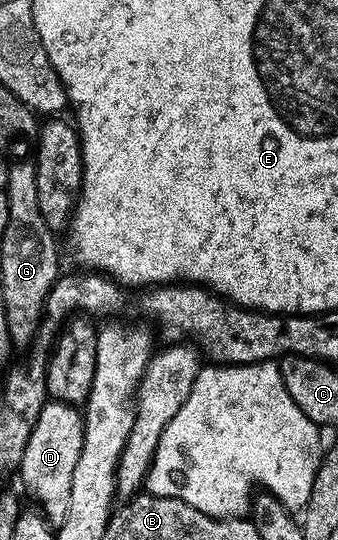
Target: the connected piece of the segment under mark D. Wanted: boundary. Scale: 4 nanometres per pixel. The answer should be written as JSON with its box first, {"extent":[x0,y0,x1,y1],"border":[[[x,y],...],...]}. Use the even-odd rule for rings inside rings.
{"extent":[20,400,83,524],"border":[[[47,400],[30,427],[28,444],[20,463],[22,486],[39,502],[37,505],[41,513],[51,524],[61,523],[67,515],[72,476],[80,458],[82,437],[83,415],[75,407],[53,400]]]}

